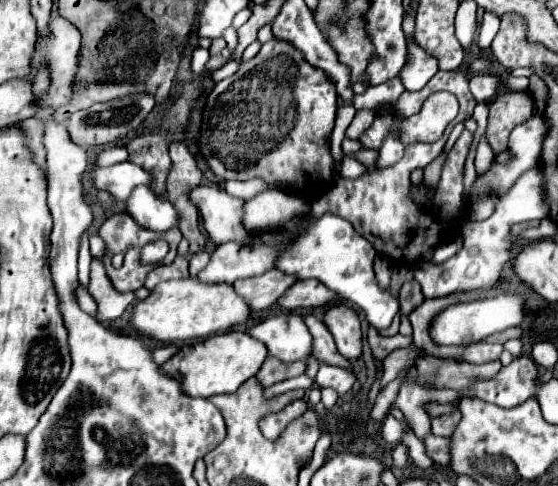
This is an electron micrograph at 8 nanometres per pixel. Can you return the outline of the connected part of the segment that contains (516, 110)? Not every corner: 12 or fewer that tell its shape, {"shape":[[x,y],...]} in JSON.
{"shape":[[528,92],[500,94],[490,104],[488,142],[508,150],[514,126],[532,116]]}

